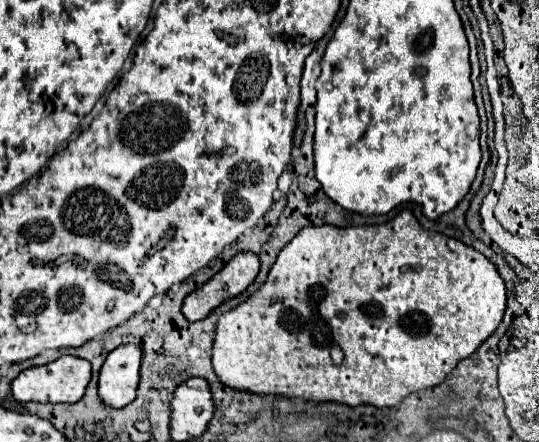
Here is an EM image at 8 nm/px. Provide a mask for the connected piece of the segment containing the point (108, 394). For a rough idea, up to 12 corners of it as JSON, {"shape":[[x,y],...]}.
{"shape":[[118,346],[98,380],[104,404],[124,408],[136,398],[142,348]]}

